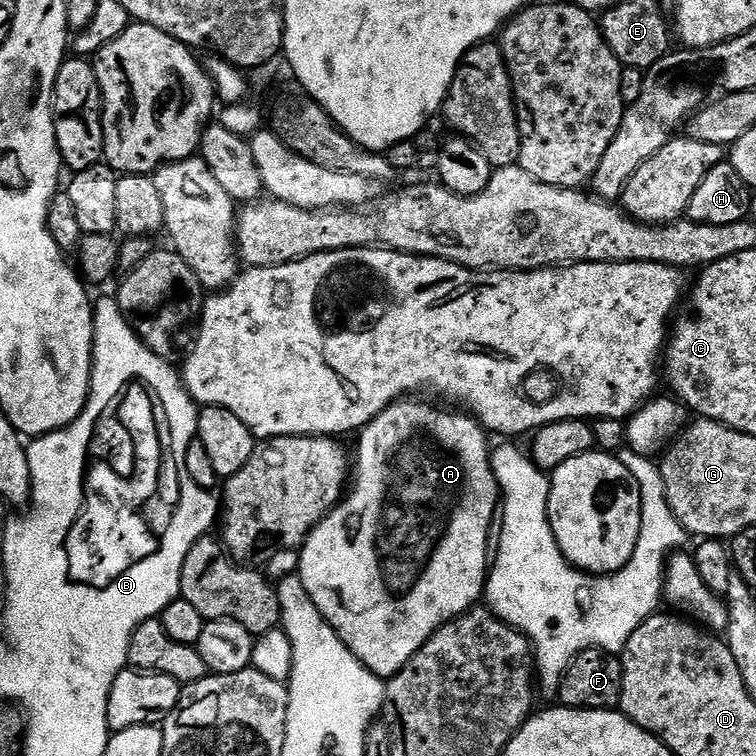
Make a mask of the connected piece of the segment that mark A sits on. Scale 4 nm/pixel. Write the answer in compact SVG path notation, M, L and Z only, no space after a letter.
M405 398L397 400L396 403L392 404L389 408L382 410L376 415L365 428L360 429L358 433L358 439L360 441L356 444L356 452L354 448L354 483L351 485L350 491L341 499L340 503L324 516L317 524L314 531L304 540L302 547L299 549L300 555L300 567L298 569L298 575L302 586L306 590L306 594L310 594L310 602L314 602L314 606L318 606L318 610L322 614L322 618L327 624L332 627L333 630L338 634L338 638L342 638L342 642L346 647L360 659L368 669L371 670L375 676L381 678L387 678L398 674L398 670L402 670L402 666L406 666L406 662L410 662L410 658L414 658L414 654L418 654L418 650L422 650L422 646L426 641L435 634L444 624L449 624L451 620L456 616L461 616L463 612L467 612L469 608L473 607L477 603L476 600L485 595L486 592L486 581L490 571L490 544L488 548L488 535L493 535L494 532L494 520L492 524L492 515L497 515L498 512L498 501L501 499L500 488L496 484L496 475L492 469L492 453L490 451L490 439L489 433L482 427L476 420L476 417L471 414L465 414L463 411L455 410L456 412L443 412L440 408L431 408L428 404L423 404L423 399L420 398Z

